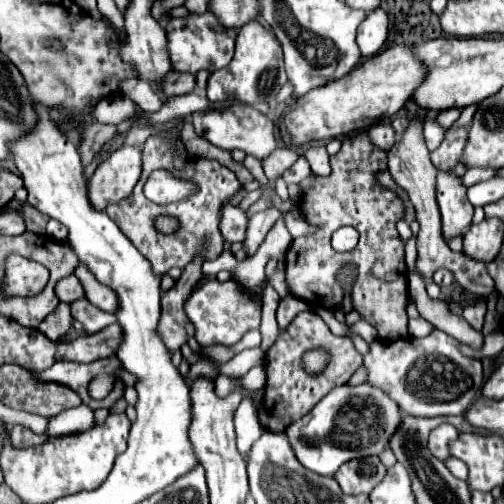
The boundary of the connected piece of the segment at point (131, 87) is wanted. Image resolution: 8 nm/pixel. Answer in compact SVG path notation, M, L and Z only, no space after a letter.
M128 79L122 85L122 93L130 97L144 113L156 113L162 107L162 99L154 93L146 79Z

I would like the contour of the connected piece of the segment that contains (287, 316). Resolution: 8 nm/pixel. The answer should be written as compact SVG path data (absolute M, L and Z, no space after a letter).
M288 294L288 297L280 300L276 311L278 327L280 329L286 329L300 311L308 311L308 309L310 309L310 305L306 301L292 297L292 294Z

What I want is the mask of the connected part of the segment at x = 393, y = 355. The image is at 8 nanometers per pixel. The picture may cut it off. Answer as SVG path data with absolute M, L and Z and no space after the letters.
M434 329L432 335L424 339L398 339L398 341L374 341L370 345L370 353L364 357L364 365L368 367L368 379L376 387L384 387L396 399L400 409L412 417L438 417L438 415L464 415L468 405L478 397L480 387L484 383L482 363L478 359L470 359L458 351L458 341L446 335L440 329Z

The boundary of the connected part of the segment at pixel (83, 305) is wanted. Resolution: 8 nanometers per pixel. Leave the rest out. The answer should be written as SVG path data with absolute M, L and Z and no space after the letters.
M86 297L72 301L70 311L72 311L74 321L80 321L80 323L82 323L86 335L98 333L98 331L102 331L104 327L116 323L116 315L114 315L114 313L106 313L106 311L98 309L98 307L92 305Z

